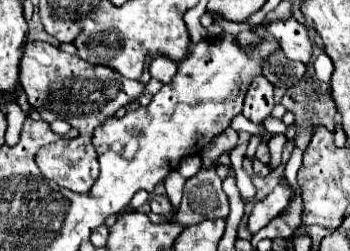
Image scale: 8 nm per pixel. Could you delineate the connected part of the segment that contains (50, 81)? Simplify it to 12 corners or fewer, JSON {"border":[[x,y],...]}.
{"border":[[28,42],[20,84],[42,120],[82,136],[144,84]]}

